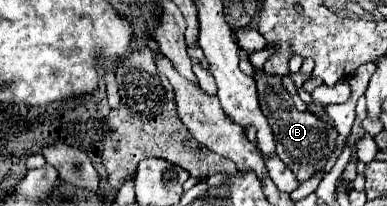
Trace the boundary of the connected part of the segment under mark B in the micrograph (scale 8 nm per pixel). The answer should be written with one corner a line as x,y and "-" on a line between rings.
256,72
254,80
256,80
256,86
258,86
260,108
262,108
264,116
268,118
268,122
270,122
274,134
276,134
278,158
294,172
294,176
300,182
308,180
316,170
320,170
324,166
324,162
336,150
336,138
340,136
338,130
330,122
326,122
324,118
320,118
316,114
296,110
290,92
282,84
282,76

